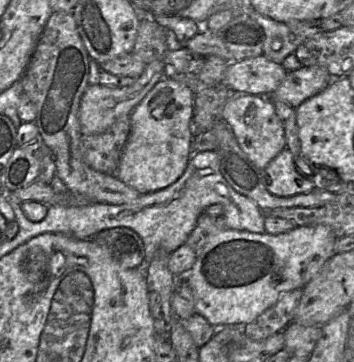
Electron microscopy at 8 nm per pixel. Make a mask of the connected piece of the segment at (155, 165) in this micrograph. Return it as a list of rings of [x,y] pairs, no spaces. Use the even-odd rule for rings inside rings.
[[[165,76],[131,113],[131,130],[123,148],[116,176],[140,194],[155,192],[173,184],[185,171],[191,149],[193,90],[181,81]]]

